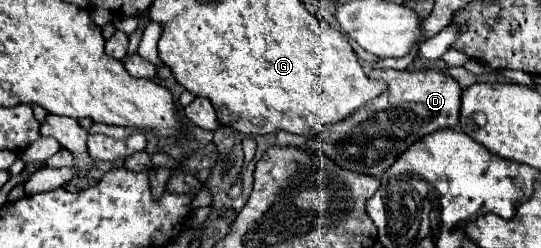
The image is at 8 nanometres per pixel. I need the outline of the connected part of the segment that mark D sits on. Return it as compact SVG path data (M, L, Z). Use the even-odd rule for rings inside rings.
M373 68L367 76L375 80L385 80L389 86L387 92L365 104L359 110L359 120L347 118L333 128L327 128L323 138L309 140L307 148L327 154L331 160L347 170L381 178L383 172L397 160L397 156L413 142L421 140L437 128L457 126L461 86L455 78L437 70Z

